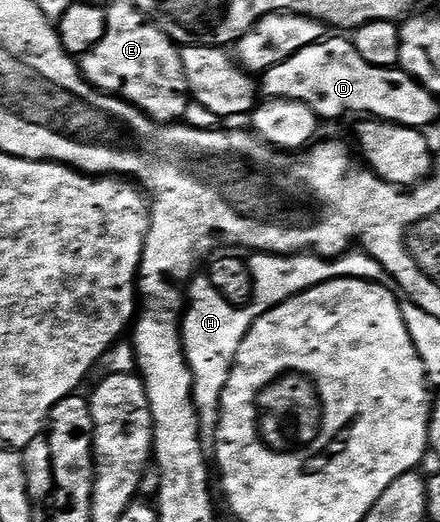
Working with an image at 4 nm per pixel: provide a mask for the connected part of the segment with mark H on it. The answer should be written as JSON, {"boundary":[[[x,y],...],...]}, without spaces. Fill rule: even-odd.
{"boundary":[[[350,250],[340,257],[326,259],[311,252],[282,255],[253,253],[247,259],[252,278],[251,300],[244,306],[230,304],[210,284],[207,275],[193,277],[186,292],[186,307],[181,319],[181,338],[184,355],[187,356],[188,366],[192,374],[192,399],[199,416],[199,434],[202,440],[203,454],[213,457],[216,453],[217,426],[220,423],[221,394],[225,390],[229,372],[236,362],[238,348],[245,339],[249,328],[256,322],[256,314],[263,316],[264,306],[270,311],[268,304],[276,307],[302,291],[316,287],[336,278],[364,279],[386,286],[388,290],[397,289],[396,282],[382,268],[380,262],[374,260],[361,250]]]}

